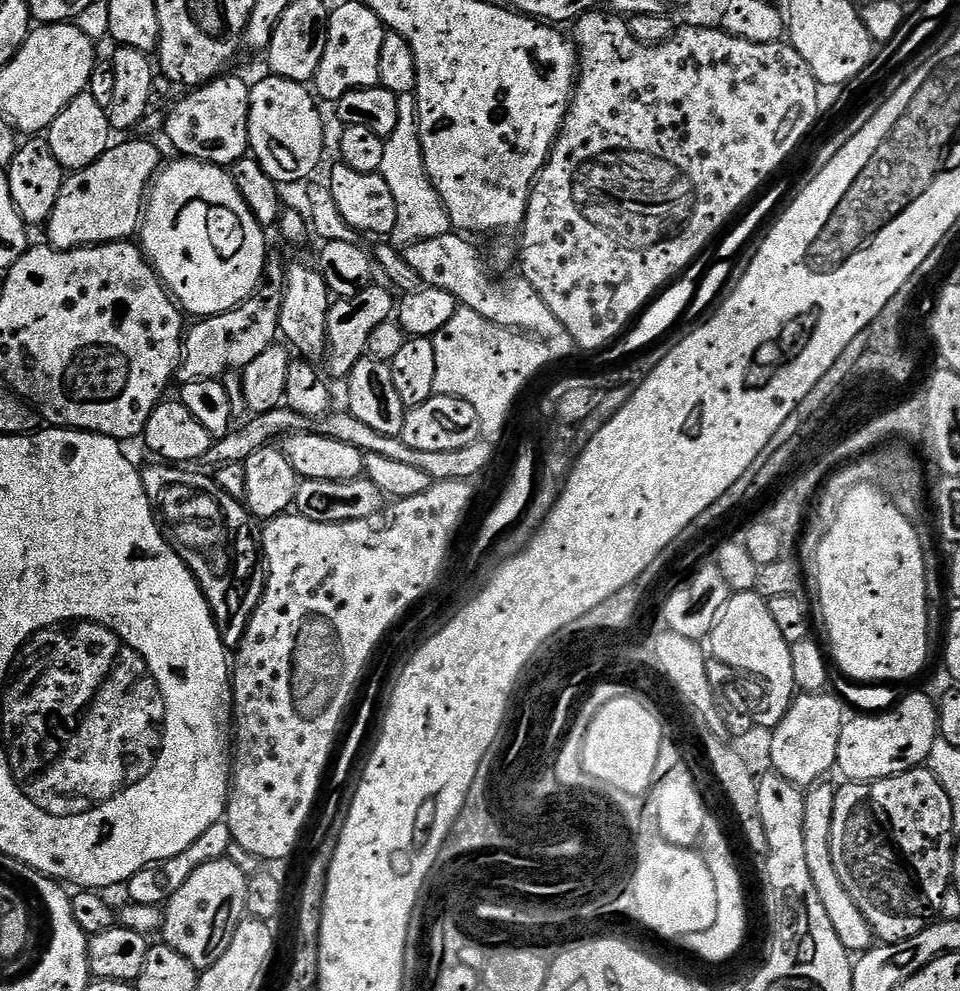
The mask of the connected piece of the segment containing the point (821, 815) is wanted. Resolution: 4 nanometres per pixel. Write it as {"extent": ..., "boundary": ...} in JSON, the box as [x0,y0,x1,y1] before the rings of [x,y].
{"extent":[802,782,874,954],"boundary":[[[821,782],[812,785],[804,793],[804,809],[802,810],[802,835],[806,849],[806,863],[810,870],[810,878],[814,878],[814,886],[818,889],[818,898],[822,898],[822,907],[830,917],[830,923],[834,926],[834,934],[846,946],[850,954],[859,954],[868,951],[874,944],[874,933],[870,922],[854,906],[854,898],[846,894],[846,886],[838,878],[832,861],[832,823],[834,822],[834,802],[836,801],[836,788]]]}

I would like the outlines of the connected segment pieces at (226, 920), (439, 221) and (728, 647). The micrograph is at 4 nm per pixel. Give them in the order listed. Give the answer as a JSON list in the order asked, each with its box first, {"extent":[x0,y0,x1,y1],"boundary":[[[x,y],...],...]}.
[{"extent":[163,858,249,970],"boundary":[[[232,858],[206,862],[206,866],[198,866],[198,870],[194,870],[194,874],[190,874],[190,878],[178,889],[178,894],[174,894],[174,898],[170,898],[167,904],[163,905],[163,943],[178,950],[178,954],[182,954],[182,958],[186,958],[186,962],[193,964],[197,970],[214,966],[214,962],[218,962],[218,958],[226,954],[240,921],[245,919],[249,879],[249,873],[244,873]]]},{"extent":[379,92,452,246],"boundary":[[[407,92],[398,96],[396,101],[398,102],[398,126],[385,139],[379,173],[382,178],[386,178],[386,183],[390,185],[390,191],[394,194],[394,202],[398,205],[398,222],[394,225],[390,237],[391,243],[396,246],[407,246],[419,240],[429,240],[446,234],[452,228],[452,223],[446,206],[438,190],[432,185],[432,179],[428,177],[428,171],[424,165],[424,151],[420,141],[420,117],[416,114],[416,97],[413,93]]]},{"extent":[711,590,798,730],"boundary":[[[755,590],[750,592],[732,592],[720,616],[714,622],[711,655],[737,673],[749,672],[768,683],[768,705],[764,713],[758,716],[758,724],[773,730],[787,714],[798,689],[794,682],[794,665],[790,663],[792,645],[782,638],[774,617],[770,614],[767,600],[763,600]]]}]

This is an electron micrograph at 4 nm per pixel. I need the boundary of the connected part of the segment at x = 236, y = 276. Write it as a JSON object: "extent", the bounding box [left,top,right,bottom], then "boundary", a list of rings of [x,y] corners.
{"extent":[138,158,270,318],"boundary":[[[176,158],[173,164],[165,163],[161,167],[150,185],[138,243],[177,305],[185,313],[193,312],[196,318],[207,318],[240,307],[260,287],[270,255],[270,249],[264,245],[264,236],[265,229],[261,228],[254,214],[250,214],[242,194],[238,194],[231,171],[204,160]]]}

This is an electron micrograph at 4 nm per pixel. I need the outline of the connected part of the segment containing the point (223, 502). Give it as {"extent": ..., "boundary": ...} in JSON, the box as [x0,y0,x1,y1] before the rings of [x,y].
{"extent":[142,462,266,650],"boundary":[[[152,462],[147,469],[143,469],[142,475],[144,478],[144,489],[148,495],[149,502],[152,503],[152,510],[156,514],[156,519],[160,525],[160,531],[164,534],[164,539],[167,540],[168,545],[175,550],[176,553],[182,558],[182,562],[186,562],[186,566],[194,574],[194,578],[198,582],[200,587],[200,593],[206,598],[206,602],[210,606],[212,616],[216,619],[216,625],[220,631],[220,637],[224,643],[224,647],[229,650],[235,650],[239,648],[242,638],[246,634],[248,629],[248,623],[250,618],[254,614],[254,610],[258,606],[258,602],[262,598],[264,593],[264,577],[266,575],[265,569],[262,567],[262,528],[258,523],[255,516],[248,511],[247,507],[237,497],[230,495],[229,492],[225,492],[220,487],[219,483],[215,479],[211,480],[208,476],[203,476],[200,472],[188,472],[192,470],[185,470],[180,466],[169,466],[164,462]]]}

